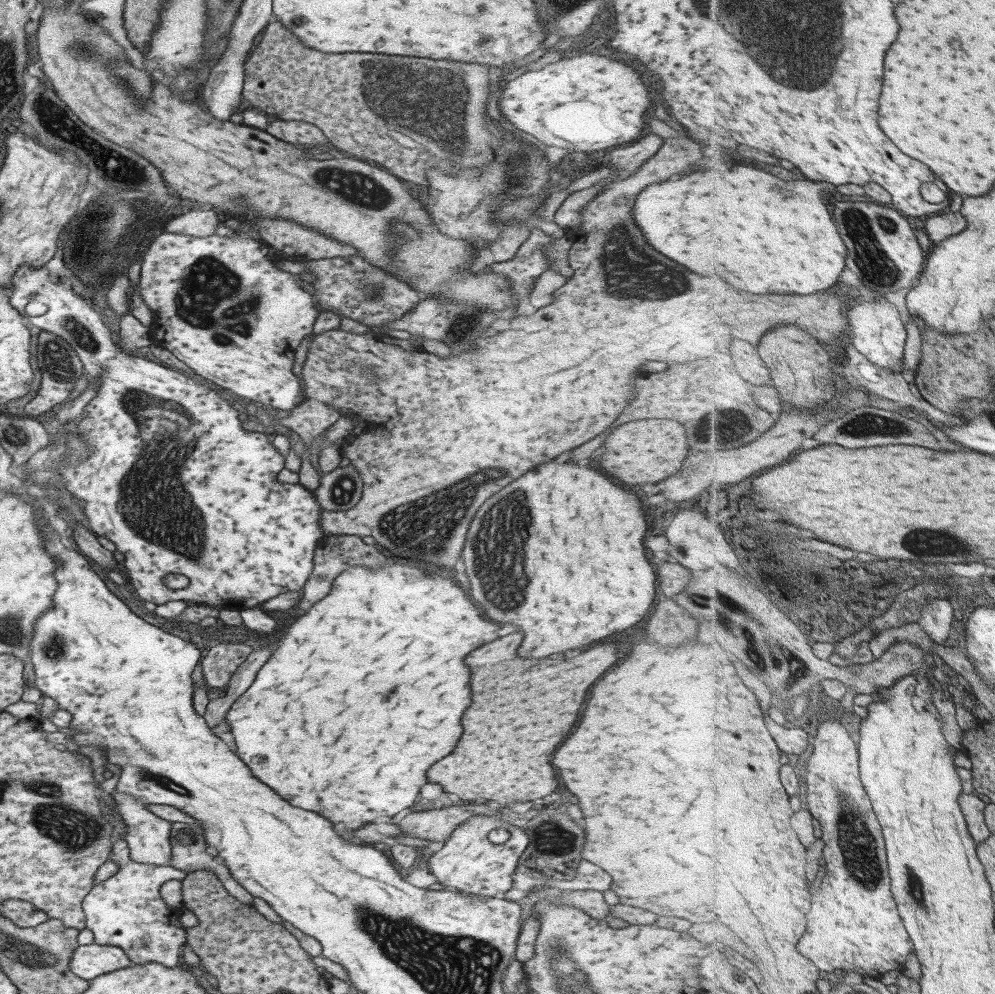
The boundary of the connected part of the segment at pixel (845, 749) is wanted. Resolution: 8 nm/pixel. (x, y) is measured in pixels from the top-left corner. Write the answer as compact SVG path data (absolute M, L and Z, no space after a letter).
M841 719L826 720L819 725L812 753L803 767L808 811L820 823L823 840L827 842L827 848L823 850L827 876L821 882L823 886L813 886L807 930L801 936L797 950L824 972L851 970L876 978L885 972L900 970L909 954L915 952L915 946L889 888L891 876L883 828L861 778L859 744L847 732Z

